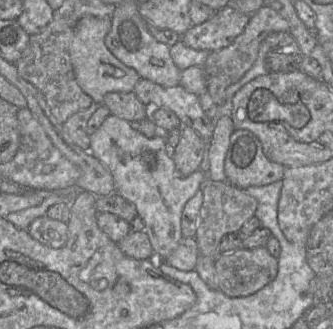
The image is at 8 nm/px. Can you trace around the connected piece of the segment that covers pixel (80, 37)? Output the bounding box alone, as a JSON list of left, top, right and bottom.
[70,16,141,105]

